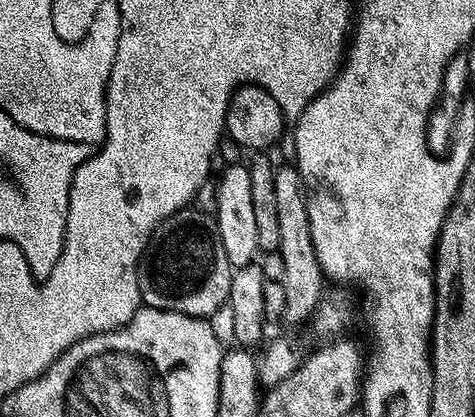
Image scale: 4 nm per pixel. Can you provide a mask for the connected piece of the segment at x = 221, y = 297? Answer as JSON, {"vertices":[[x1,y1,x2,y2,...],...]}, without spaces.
{"vertices":[[176,211,158,224,140,258,138,289,143,306,212,317,228,302,233,270,230,261,226,261,215,218,207,211]]}

